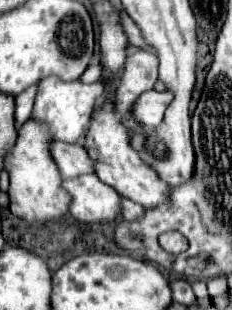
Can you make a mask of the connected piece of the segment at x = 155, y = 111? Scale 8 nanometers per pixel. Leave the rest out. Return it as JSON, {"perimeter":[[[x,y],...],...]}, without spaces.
{"perimeter":[[[157,90],[143,92],[141,98],[135,102],[133,120],[147,128],[157,128],[163,122],[165,110],[171,104],[171,100],[173,100],[171,92],[157,92]]]}

